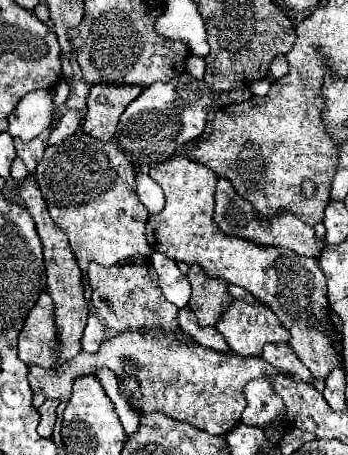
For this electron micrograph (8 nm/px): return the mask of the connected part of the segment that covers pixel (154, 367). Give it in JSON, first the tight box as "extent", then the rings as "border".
{"extent":[29,330,285,436],"border":[[[135,330],[135,332],[119,332],[105,340],[97,354],[79,352],[67,366],[59,370],[45,370],[41,366],[29,368],[29,384],[33,390],[41,388],[47,398],[69,400],[71,386],[77,376],[97,372],[101,366],[111,368],[119,378],[129,374],[137,378],[141,398],[133,398],[137,410],[141,414],[163,412],[173,420],[193,424],[209,434],[225,436],[241,422],[241,412],[247,402],[243,398],[243,386],[249,380],[257,378],[275,378],[285,376],[275,366],[267,366],[261,358],[241,358],[241,356],[225,356],[221,352],[209,350],[197,344],[187,332],[181,332],[183,338],[177,340],[175,332],[159,330]]]}

